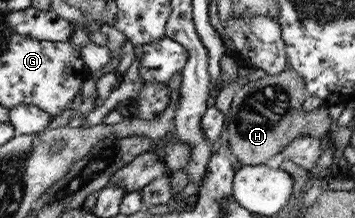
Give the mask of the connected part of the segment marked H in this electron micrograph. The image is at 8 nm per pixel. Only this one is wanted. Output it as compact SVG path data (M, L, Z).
M288 68L277 75L265 74L263 78L239 87L229 113L224 116L233 158L244 166L261 165L279 155L297 136L321 139L328 135L333 125L329 110L325 107L313 111L304 110L307 98L305 89L306 79L302 74Z

